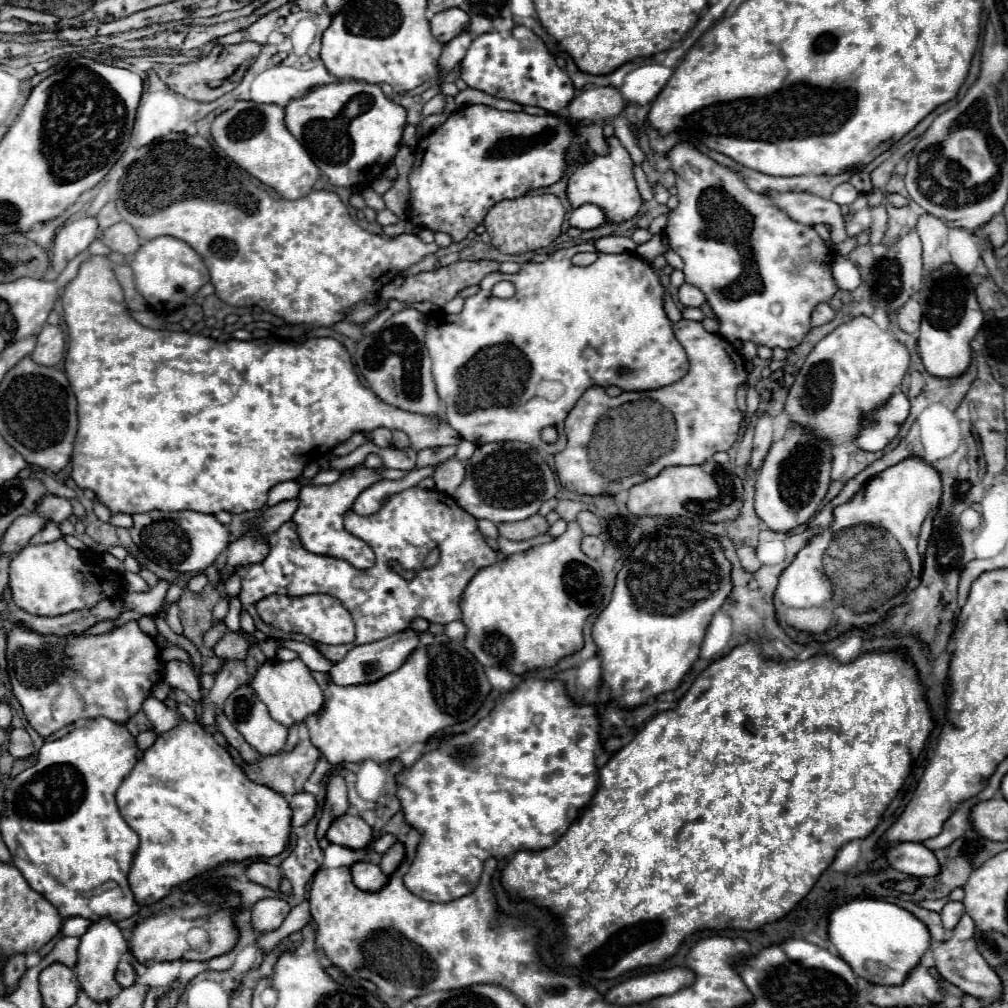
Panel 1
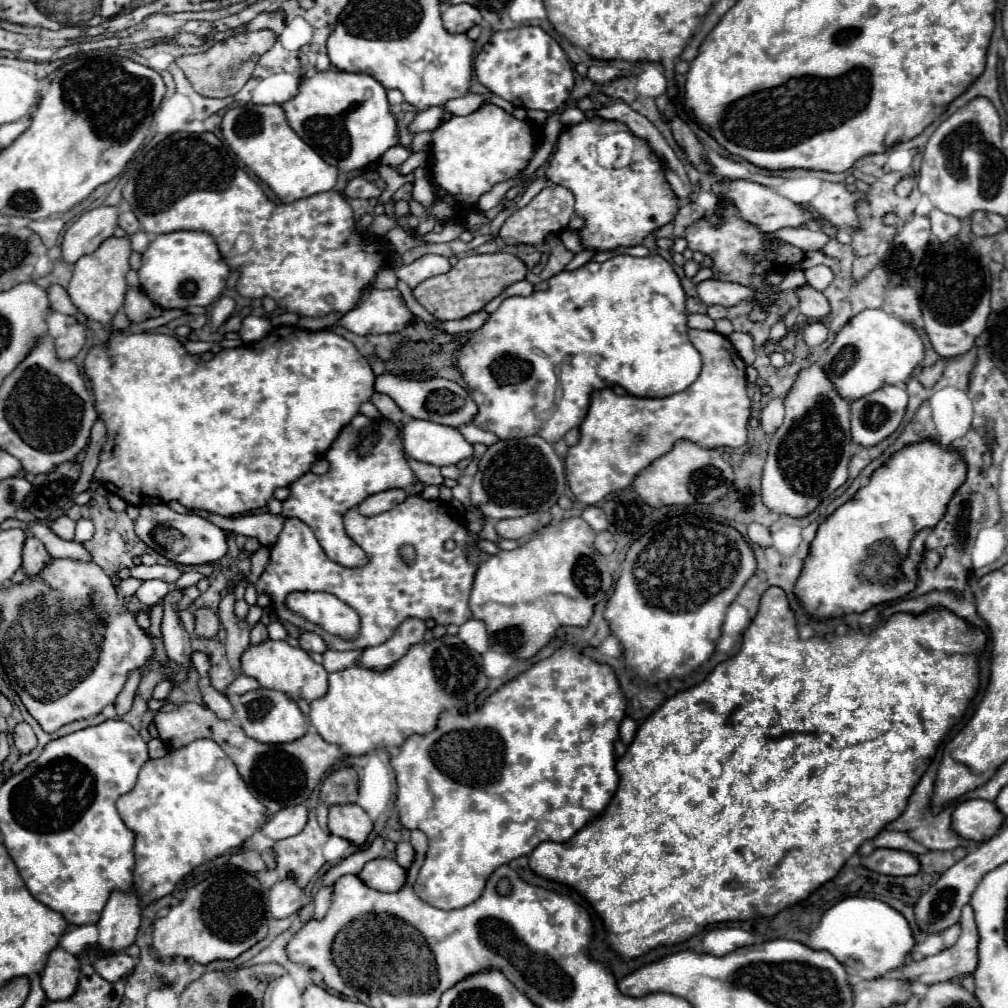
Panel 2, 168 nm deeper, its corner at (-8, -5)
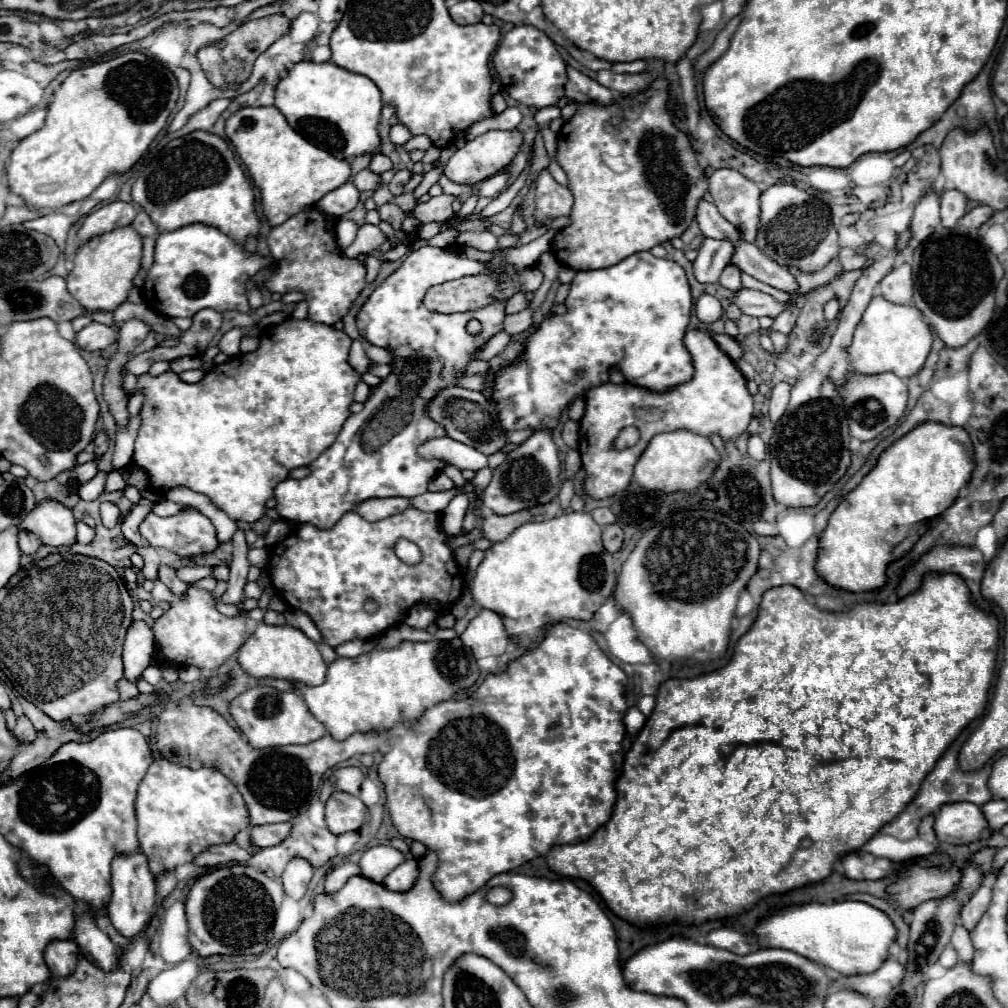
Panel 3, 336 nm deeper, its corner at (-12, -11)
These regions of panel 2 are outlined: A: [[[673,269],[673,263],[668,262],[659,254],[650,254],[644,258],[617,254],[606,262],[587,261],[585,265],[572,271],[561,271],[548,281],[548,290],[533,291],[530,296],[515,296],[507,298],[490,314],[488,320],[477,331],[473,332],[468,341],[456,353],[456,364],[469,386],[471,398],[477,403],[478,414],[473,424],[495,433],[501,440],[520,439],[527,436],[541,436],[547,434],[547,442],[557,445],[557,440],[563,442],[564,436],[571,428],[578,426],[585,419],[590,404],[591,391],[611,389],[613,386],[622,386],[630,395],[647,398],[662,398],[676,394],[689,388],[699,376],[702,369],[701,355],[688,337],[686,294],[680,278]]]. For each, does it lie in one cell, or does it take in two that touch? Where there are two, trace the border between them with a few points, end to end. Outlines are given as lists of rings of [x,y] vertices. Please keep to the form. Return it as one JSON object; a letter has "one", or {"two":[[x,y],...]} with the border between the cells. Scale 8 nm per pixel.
{"A":"one"}

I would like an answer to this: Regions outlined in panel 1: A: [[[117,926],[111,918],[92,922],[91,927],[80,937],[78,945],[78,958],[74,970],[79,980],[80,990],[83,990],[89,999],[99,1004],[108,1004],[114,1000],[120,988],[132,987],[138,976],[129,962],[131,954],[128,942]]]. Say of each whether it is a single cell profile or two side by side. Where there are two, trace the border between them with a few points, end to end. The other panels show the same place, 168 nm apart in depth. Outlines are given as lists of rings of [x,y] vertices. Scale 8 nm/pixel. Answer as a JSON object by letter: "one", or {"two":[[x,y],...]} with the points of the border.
{"A":{"two":[[128,962],[123,960],[116,968],[114,976],[120,987]]}}

